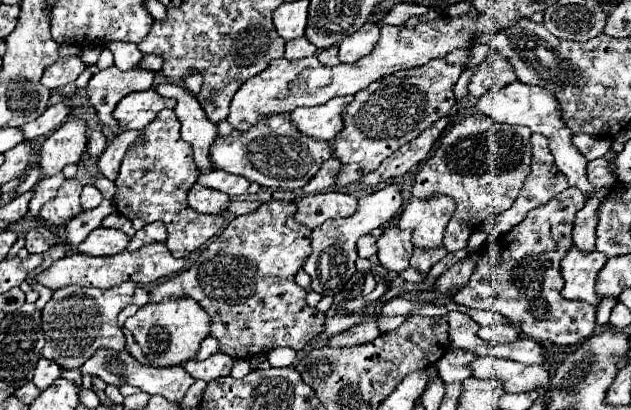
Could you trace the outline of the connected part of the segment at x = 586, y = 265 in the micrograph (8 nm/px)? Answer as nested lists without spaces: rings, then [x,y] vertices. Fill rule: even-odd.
[[[571,246],[565,260],[561,260],[561,274],[565,278],[561,296],[569,300],[585,300],[593,306],[599,306],[601,298],[595,294],[595,278],[605,262],[607,256],[597,250],[581,252],[579,248]]]

